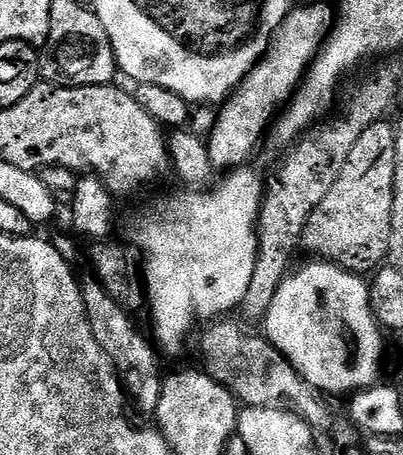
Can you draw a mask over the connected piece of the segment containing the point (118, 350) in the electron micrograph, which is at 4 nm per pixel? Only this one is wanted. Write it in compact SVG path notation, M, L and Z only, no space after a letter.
M84 279L81 287L87 321L93 330L93 338L97 338L97 342L101 342L101 350L105 350L105 354L109 354L113 366L119 371L119 379L123 381L126 395L130 399L132 396L139 403L141 411L147 412L147 414L154 413L159 401L159 391L163 389L163 380L161 375L159 376L160 353L157 351L156 345L150 339L147 341L135 329L135 324L131 321L134 319L129 315L127 309L117 302L113 302L113 298L109 298L109 294L100 286L98 280Z

